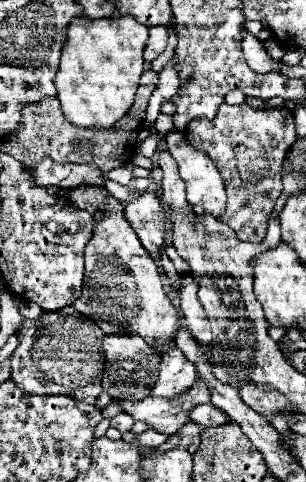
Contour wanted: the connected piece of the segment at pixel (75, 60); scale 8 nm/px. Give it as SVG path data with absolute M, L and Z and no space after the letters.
M133 16L119 18L73 18L67 28L67 40L61 50L61 64L55 76L57 98L65 118L81 128L111 128L121 120L133 104L139 78L143 72L143 50L147 42L147 26L139 24Z

